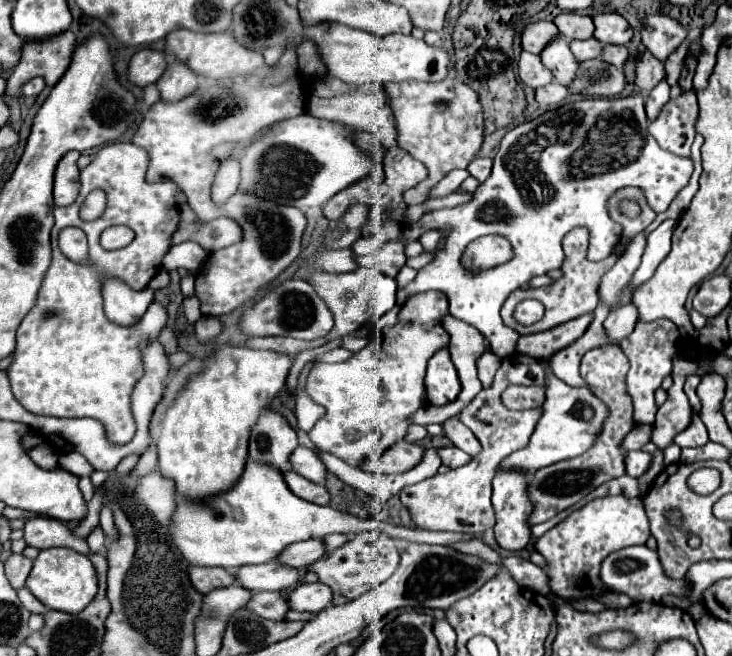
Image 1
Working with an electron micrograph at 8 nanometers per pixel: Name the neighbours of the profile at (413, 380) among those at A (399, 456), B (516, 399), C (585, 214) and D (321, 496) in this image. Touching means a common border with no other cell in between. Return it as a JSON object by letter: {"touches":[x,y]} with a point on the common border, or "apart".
{"A":{"touches":[382,453]},"B":"apart","C":{"touches":[429,290]},"D":"apart"}

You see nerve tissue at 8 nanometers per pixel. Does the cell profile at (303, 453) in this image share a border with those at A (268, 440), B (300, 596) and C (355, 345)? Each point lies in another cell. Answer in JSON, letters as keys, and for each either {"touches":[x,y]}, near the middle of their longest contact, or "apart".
{"A":{"touches":[289,456]},"B":"apart","C":"apart"}

